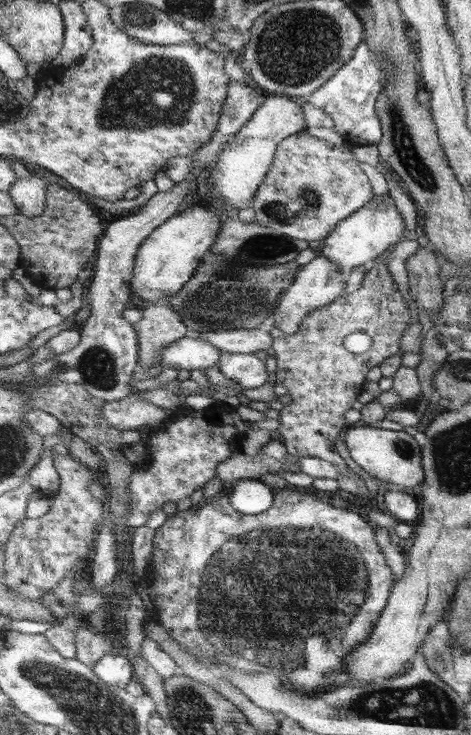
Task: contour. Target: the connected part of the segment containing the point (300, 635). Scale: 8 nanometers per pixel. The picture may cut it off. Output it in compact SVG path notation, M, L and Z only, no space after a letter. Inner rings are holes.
M291 487L277 489L275 501L269 509L263 514L242 514L235 510L229 494L222 491L210 500L204 501L200 507L177 511L169 515L165 523L155 531L152 556L146 575L142 578L151 576L148 586L154 589L154 602L157 606L155 609L157 616L153 616L152 620L161 625L183 649L197 659L209 656L211 660L227 664L239 672L275 674L283 682L283 686L287 686L289 690L297 690L301 694L321 694L321 692L327 692L331 684L342 684L346 680L345 658L348 658L351 652L355 652L361 644L365 644L365 640L368 641L369 636L373 634L381 613L388 605L391 590L396 584L395 574L387 566L385 554L381 552L384 546L381 533L373 528L363 516L345 508L336 508L325 500L322 494Z

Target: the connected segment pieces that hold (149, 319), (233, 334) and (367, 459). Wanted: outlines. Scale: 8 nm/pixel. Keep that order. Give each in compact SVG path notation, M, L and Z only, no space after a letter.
M169 302L145 308L143 314L143 320L133 324L139 333L139 345L141 345L139 368L161 364L161 351L185 337L187 332L183 317L171 308Z
M266 326L252 329L213 329L197 333L196 337L211 342L222 352L233 354L253 354L275 346L273 335Z
M358 423L348 426L342 438L349 450L350 457L373 478L379 478L409 490L424 483L426 475L422 447L411 434Z

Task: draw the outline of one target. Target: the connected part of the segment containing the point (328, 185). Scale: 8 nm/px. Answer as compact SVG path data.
M306 130L285 138L252 203L255 221L301 240L326 239L341 221L376 197L367 174L359 166L360 161L348 144L335 145L311 136Z

